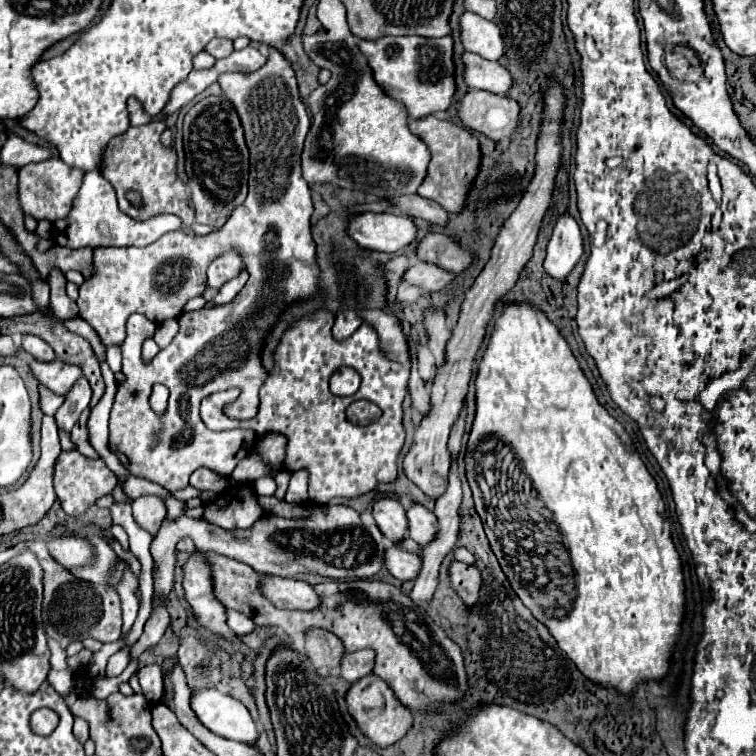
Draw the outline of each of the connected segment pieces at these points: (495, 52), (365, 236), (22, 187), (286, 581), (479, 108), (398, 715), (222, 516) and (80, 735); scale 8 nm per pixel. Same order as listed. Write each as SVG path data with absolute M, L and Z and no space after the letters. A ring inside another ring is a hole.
M463 12L459 16L461 44L467 52L479 54L487 60L497 60L503 56L503 38L499 28L473 12Z
M363 212L349 220L349 238L365 250L393 254L415 240L415 226L409 216L395 216L391 212Z
M45 160L37 164L27 164L19 170L19 184L17 184L17 198L19 206L25 216L33 216L35 220L65 220L71 210L71 202L77 196L77 190L81 188L83 172L69 168L63 160Z
M265 576L259 580L259 590L273 602L275 608L297 608L297 610L313 610L321 604L315 590L303 582L293 578L281 578L281 576Z
M469 90L457 104L457 114L467 128L485 134L491 140L513 134L519 124L517 102L483 90Z
M369 674L369 676L361 678L359 682L351 684L351 688L345 694L345 702L347 702L347 710L353 716L357 728L377 748L387 748L387 746L395 744L407 732L407 728L413 722L411 712L395 698L391 688L385 686L385 682L381 682L381 678L377 678L375 674Z
M253 484L229 486L203 510L203 518L223 530L247 530L263 516Z
M75 718L73 734L75 734L75 738L77 738L81 744L87 742L87 738L89 738L89 726L87 726L87 722L85 722L83 718Z

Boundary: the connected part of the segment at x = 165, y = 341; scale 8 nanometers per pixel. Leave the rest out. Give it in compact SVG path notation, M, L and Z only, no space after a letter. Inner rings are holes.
M177 319L166 320L157 325L153 339L159 348L163 349L171 343L178 330L179 324Z

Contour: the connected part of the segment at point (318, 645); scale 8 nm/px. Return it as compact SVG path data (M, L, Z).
M309 628L303 640L303 654L319 676L333 676L339 670L339 662L345 656L343 644L337 636L323 628Z

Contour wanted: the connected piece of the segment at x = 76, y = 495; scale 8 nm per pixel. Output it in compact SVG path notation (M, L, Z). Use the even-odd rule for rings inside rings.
M63 450L55 462L53 486L57 492L57 500L61 502L61 506L67 514L77 516L77 514L85 512L99 496L109 494L115 488L115 482L117 482L115 474L107 468L107 464L101 458L93 460L93 458L79 454L77 450L69 450L69 452Z

